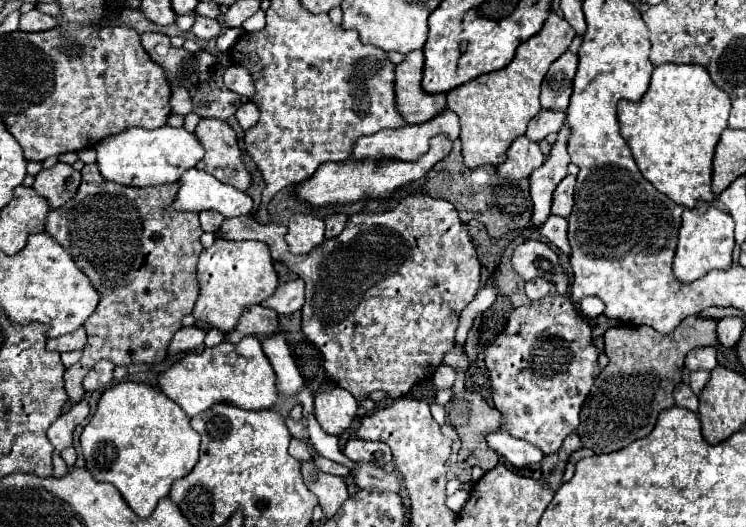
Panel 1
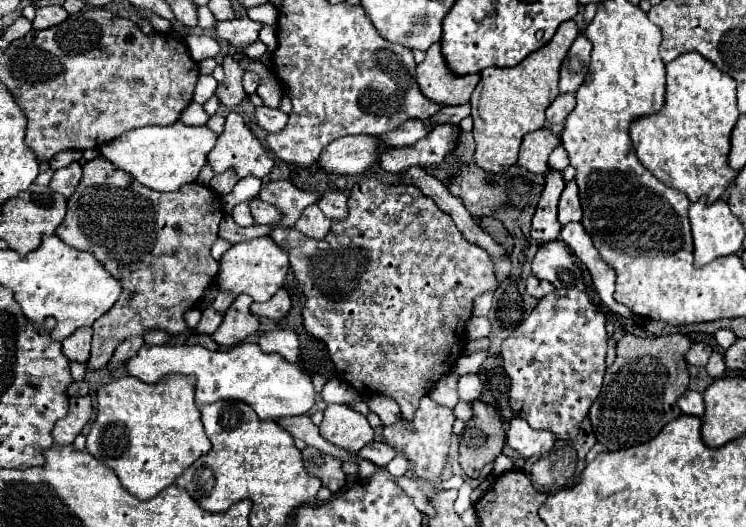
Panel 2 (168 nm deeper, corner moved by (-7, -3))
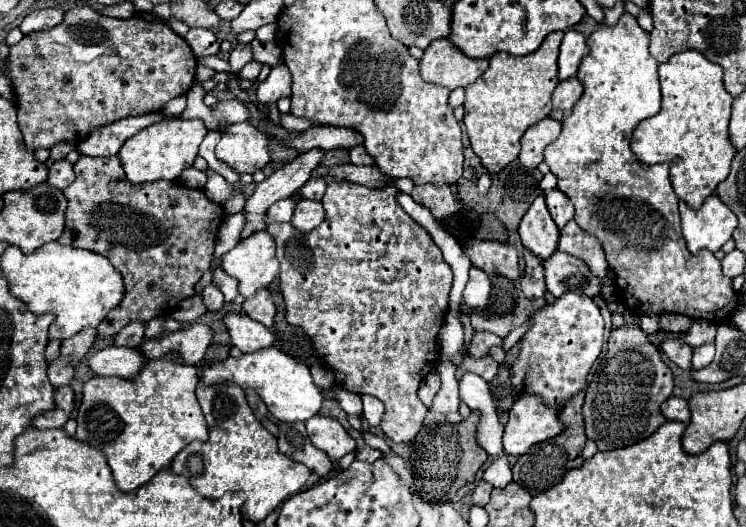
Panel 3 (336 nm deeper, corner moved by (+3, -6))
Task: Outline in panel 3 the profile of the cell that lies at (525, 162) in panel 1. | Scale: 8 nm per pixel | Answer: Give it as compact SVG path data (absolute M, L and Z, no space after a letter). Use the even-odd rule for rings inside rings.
M552 116L542 118L540 122L532 124L522 136L522 150L520 150L520 164L528 168L536 168L544 160L544 148L558 138L562 130L562 122L554 120Z

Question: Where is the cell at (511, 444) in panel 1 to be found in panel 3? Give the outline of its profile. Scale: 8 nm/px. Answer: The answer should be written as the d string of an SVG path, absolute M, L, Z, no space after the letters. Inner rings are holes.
M540 394L520 396L510 408L510 418L504 426L504 452L510 456L526 454L532 444L554 438L564 428L558 410L546 408Z

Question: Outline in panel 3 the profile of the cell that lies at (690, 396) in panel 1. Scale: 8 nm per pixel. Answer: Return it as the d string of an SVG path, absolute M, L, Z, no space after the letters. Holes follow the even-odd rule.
M668 398L662 406L660 406L662 414L666 416L666 420L676 420L682 424L690 422L690 410L688 410L688 402L684 398Z

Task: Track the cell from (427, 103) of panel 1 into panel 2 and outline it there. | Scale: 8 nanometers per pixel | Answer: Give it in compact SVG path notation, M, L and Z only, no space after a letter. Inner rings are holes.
M434 43L426 51L426 59L416 67L416 81L426 99L446 107L468 103L478 83L478 75L452 75L440 53L440 43Z

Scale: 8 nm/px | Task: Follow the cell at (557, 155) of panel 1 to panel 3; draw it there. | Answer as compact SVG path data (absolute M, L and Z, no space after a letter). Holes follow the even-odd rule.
M540 194L530 210L524 214L518 234L524 248L532 250L538 258L550 258L558 248L558 226L552 222L548 208L544 206L544 196Z

